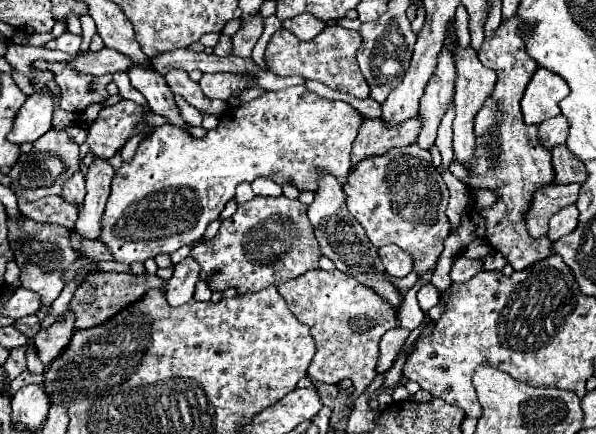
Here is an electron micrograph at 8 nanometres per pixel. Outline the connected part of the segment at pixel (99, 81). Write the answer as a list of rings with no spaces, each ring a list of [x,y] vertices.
[[[37,60],[35,68],[51,70],[55,74],[55,82],[61,88],[61,108],[67,112],[81,112],[89,104],[103,102],[109,96],[105,86],[111,82],[111,76],[87,76],[71,66],[43,60]]]

